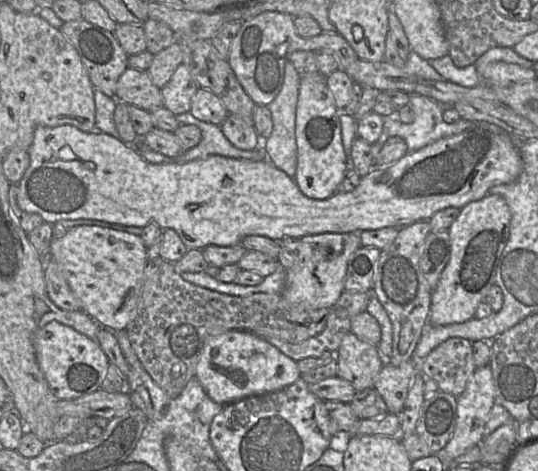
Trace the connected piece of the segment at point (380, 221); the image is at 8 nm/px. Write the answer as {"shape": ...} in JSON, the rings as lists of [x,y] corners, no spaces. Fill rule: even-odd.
{"shape":[[[473,121],[474,124],[467,130],[435,141],[422,149],[409,152],[393,164],[371,171],[361,177],[359,185],[352,191],[346,193],[336,192],[327,199],[312,199],[304,195],[294,179],[284,171],[278,169],[270,160],[251,161],[246,159],[234,159],[219,155],[209,155],[197,160],[183,163],[150,163],[142,158],[139,148],[122,141],[118,136],[104,133],[84,132],[72,125],[61,125],[57,127],[38,127],[34,132],[31,146],[27,150],[30,163],[22,179],[17,185],[16,201],[23,212],[39,214],[45,223],[55,224],[60,220],[92,219],[105,221],[129,227],[143,228],[149,224],[155,224],[161,229],[172,229],[181,238],[183,244],[189,249],[202,250],[209,245],[234,246],[250,235],[267,237],[273,241],[280,241],[286,238],[300,239],[309,235],[323,233],[359,233],[364,230],[376,230],[393,227],[401,229],[415,222],[428,221],[435,213],[448,207],[457,209],[484,198],[491,188],[514,182],[522,171],[522,159],[519,150],[512,142],[511,136],[500,127],[486,121]]]}

